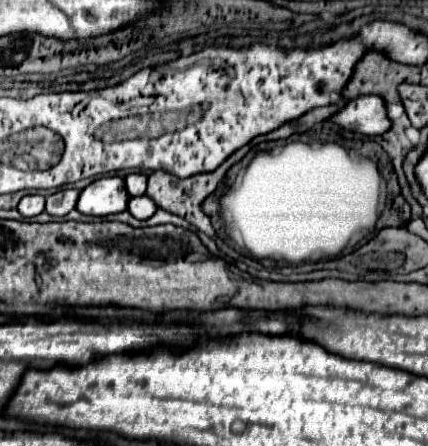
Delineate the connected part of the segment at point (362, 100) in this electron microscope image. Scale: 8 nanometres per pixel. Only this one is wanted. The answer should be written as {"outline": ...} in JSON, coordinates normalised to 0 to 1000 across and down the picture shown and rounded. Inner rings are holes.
{"outline":[[[841,215],[832,224],[818,224],[808,242],[776,265],[776,274],[794,278],[808,291],[860,305],[897,300],[916,287],[916,274],[902,256],[902,229],[888,215]]]}

